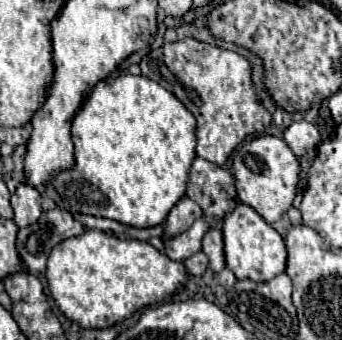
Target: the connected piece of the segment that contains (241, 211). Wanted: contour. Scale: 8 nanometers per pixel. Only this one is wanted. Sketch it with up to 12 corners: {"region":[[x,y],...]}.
{"region":[[249,205],[223,221],[237,279],[285,271],[283,237]]}

